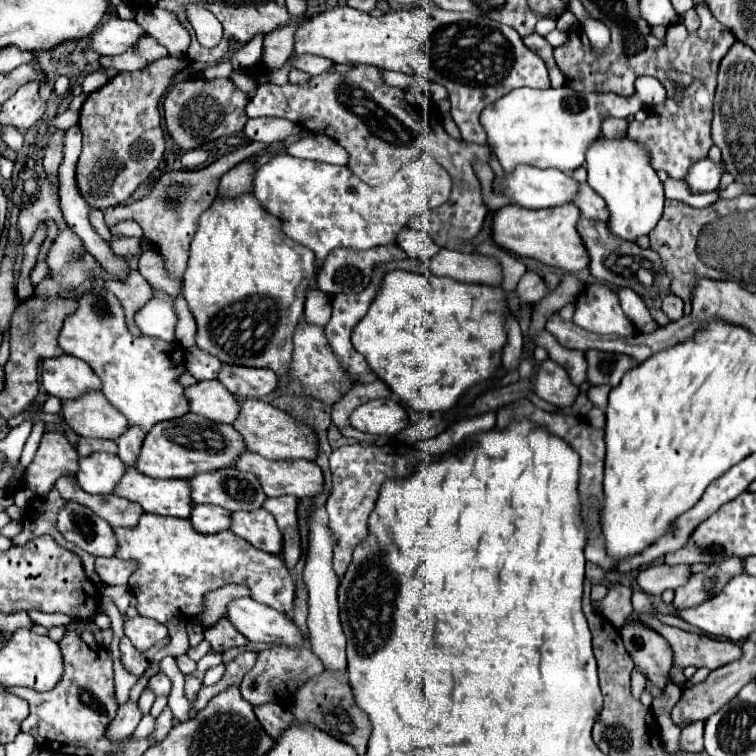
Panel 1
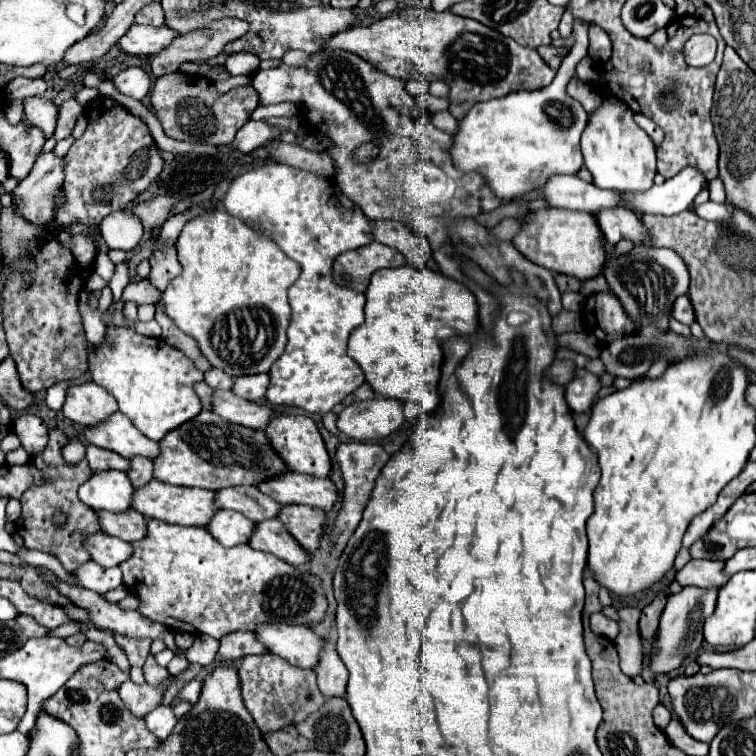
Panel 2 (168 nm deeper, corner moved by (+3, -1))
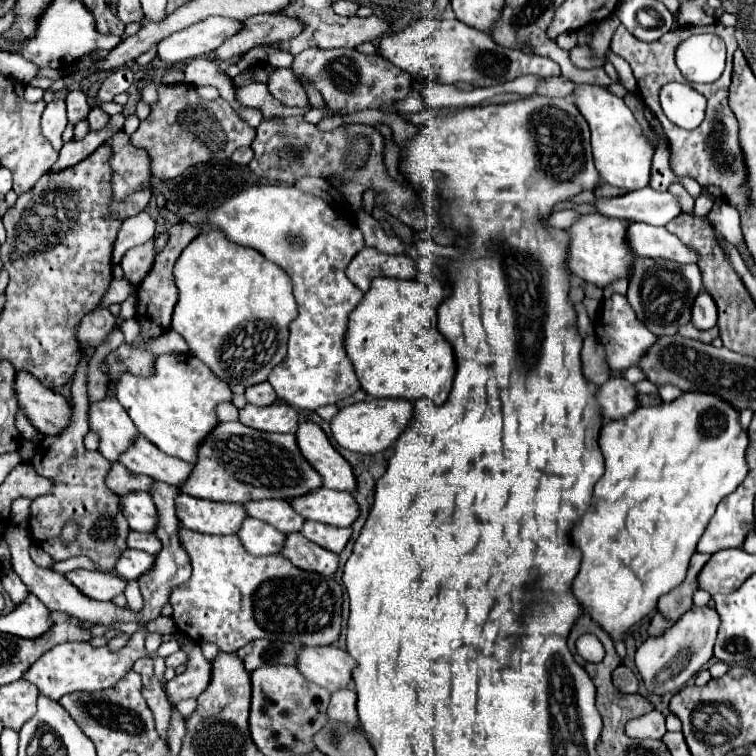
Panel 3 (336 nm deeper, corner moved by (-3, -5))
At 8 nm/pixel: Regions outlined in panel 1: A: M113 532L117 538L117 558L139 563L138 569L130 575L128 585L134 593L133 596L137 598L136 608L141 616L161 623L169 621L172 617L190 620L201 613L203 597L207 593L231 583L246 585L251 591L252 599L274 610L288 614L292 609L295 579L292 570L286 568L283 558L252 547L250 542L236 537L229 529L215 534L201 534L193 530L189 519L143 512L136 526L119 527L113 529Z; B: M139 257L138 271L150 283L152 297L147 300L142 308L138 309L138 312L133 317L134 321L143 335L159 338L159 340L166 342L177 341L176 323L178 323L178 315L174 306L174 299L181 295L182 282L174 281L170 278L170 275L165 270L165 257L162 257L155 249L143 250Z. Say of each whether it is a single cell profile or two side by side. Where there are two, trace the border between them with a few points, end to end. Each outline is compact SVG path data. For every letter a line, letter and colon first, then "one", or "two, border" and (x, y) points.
A: one
B: two, border (151, 286), (160, 288), (174, 298)

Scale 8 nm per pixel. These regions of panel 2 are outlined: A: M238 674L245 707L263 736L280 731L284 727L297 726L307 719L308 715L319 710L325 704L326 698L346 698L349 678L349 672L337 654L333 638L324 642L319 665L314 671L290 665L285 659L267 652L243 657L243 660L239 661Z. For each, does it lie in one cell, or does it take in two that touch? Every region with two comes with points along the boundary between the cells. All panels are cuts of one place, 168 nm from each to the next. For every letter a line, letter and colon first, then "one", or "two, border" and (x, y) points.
A: two, border (314, 671), (317, 688), (326, 697)

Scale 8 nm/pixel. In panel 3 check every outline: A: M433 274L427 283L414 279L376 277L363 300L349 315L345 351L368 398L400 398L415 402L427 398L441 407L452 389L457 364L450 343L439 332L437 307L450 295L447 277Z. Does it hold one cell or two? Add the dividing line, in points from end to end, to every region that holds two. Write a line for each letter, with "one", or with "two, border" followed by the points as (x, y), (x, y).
A: one

